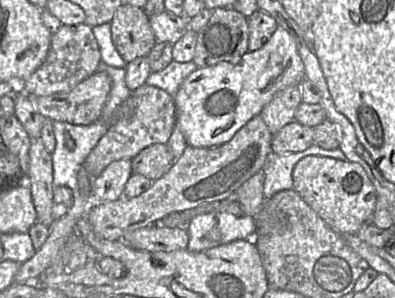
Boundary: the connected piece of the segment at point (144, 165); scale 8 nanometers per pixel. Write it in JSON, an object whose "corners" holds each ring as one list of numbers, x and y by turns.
{"corners":[[155,143,134,156,131,159,131,166,133,173,155,180,163,176,175,161,165,143]]}

